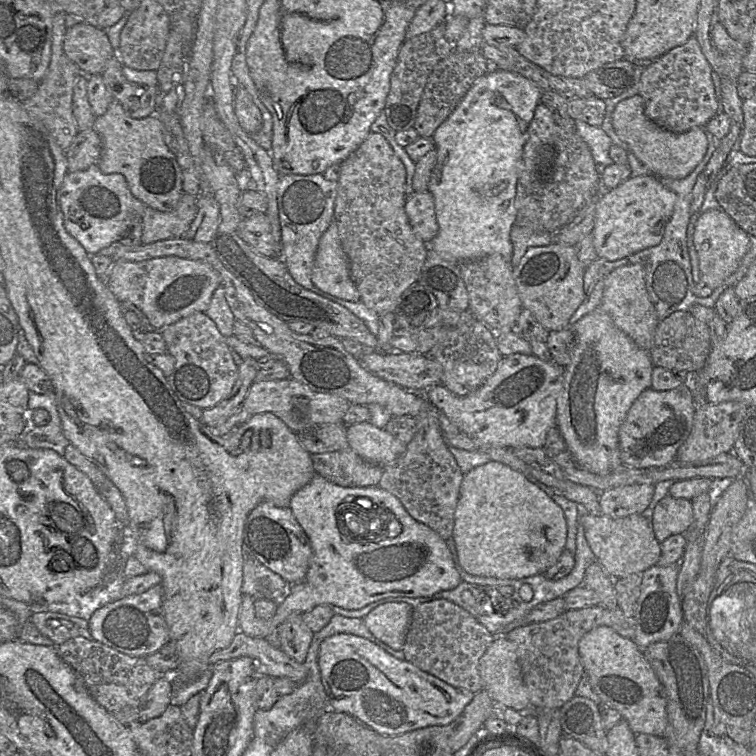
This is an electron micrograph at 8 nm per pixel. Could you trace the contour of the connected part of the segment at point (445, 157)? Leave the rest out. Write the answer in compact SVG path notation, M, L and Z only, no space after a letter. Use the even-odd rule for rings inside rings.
M497 69L478 77L460 100L452 113L435 130L432 141L437 150L428 192L433 196L439 231L430 241L431 249L449 263L458 264L491 254L500 254L510 263L513 245L510 231L515 224L516 184L519 174L527 129L534 111L540 103L542 90L524 76Z

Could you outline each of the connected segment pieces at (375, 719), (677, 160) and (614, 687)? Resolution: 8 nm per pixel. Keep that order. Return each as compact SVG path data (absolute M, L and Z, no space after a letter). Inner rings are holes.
M335 634L319 647L318 666L329 708L348 714L376 733L397 736L455 720L474 693L457 689L406 660L399 660L377 644L352 634Z
M639 94L620 101L615 106L611 119L618 137L655 176L685 178L696 168L707 152L708 139L704 129L694 127L687 132L674 133L661 128L645 115L644 99Z
M600 625L582 636L578 650L585 674L602 703L619 711L635 734L665 737L668 724L665 688L634 640Z

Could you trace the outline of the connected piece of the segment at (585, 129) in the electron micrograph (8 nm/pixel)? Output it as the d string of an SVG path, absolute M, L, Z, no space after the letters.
M575 120L576 133L589 146L592 157L600 174L602 170L614 163L609 156L609 149L613 144L610 137L603 131L601 126L591 126L581 120Z

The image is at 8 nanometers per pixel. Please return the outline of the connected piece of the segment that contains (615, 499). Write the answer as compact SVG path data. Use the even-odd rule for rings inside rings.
M635 483L605 489L599 493L600 513L611 517L642 514L654 493L654 485Z

